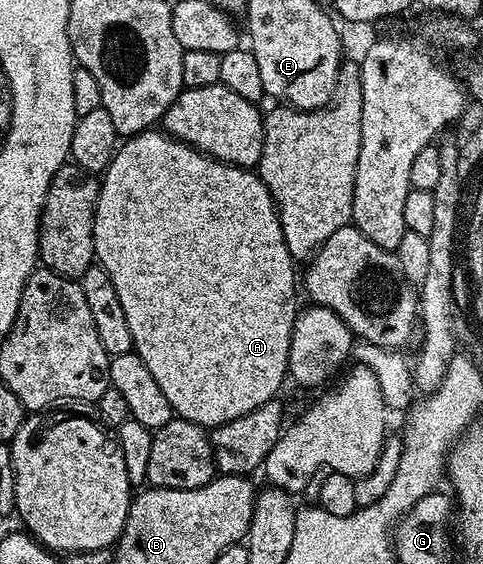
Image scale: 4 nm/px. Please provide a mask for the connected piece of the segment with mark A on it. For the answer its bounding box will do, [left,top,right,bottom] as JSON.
[94,128,300,427]

